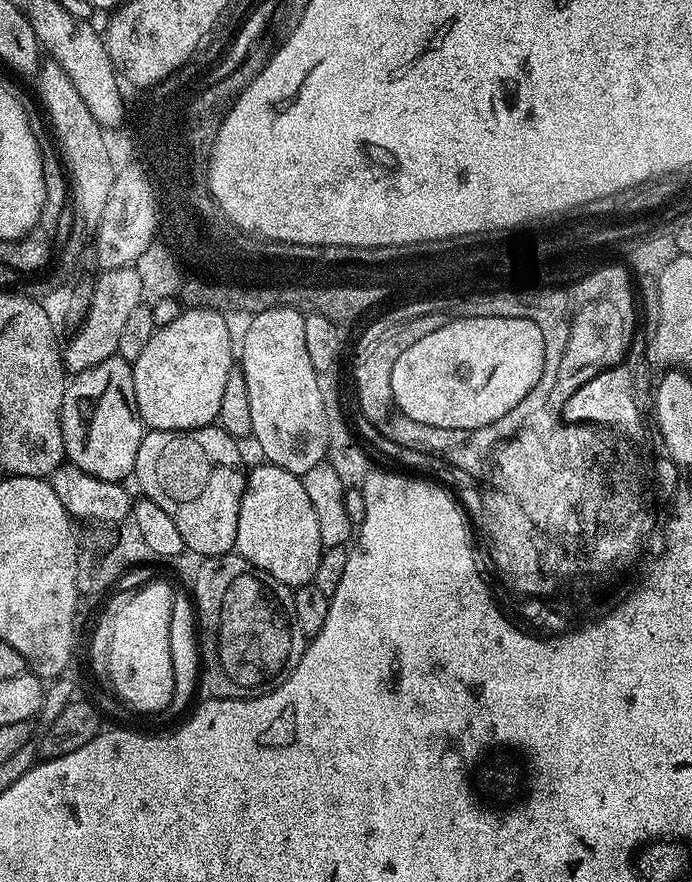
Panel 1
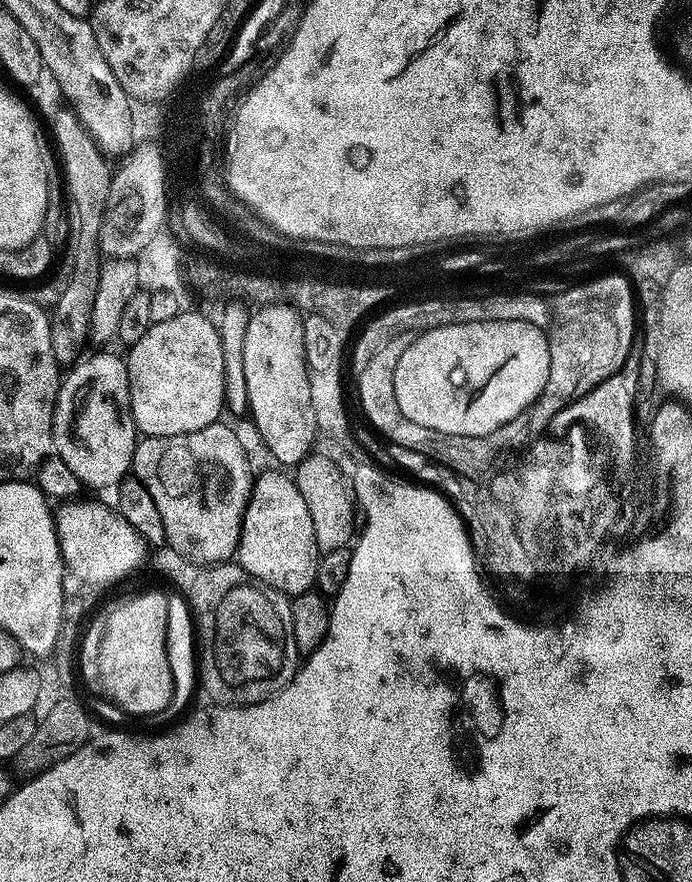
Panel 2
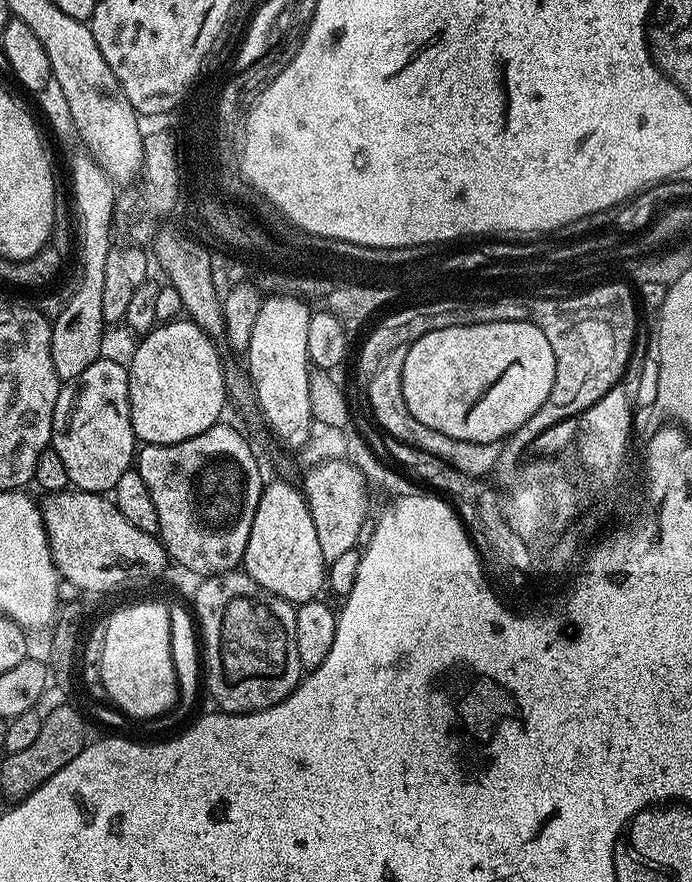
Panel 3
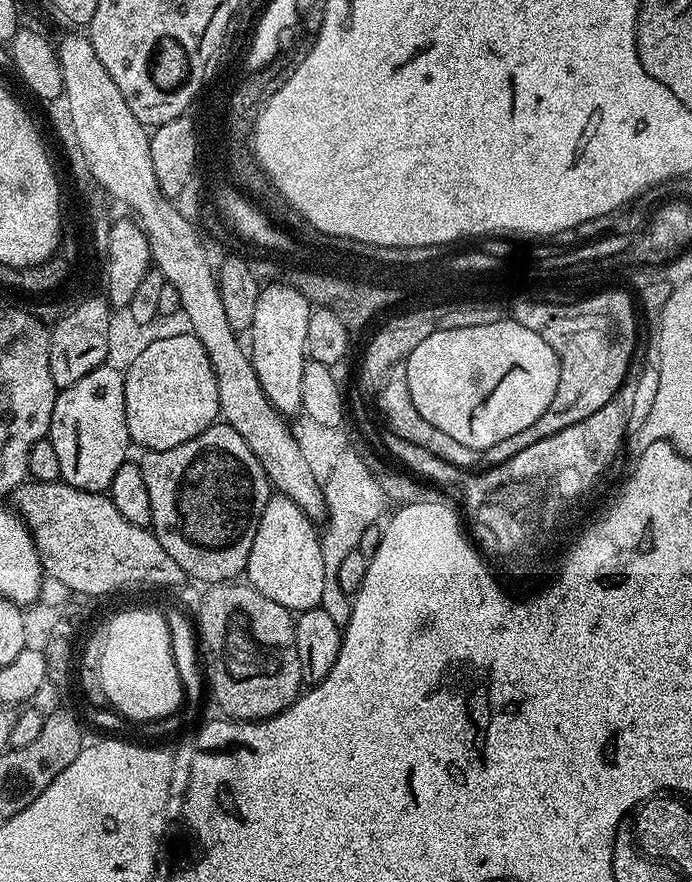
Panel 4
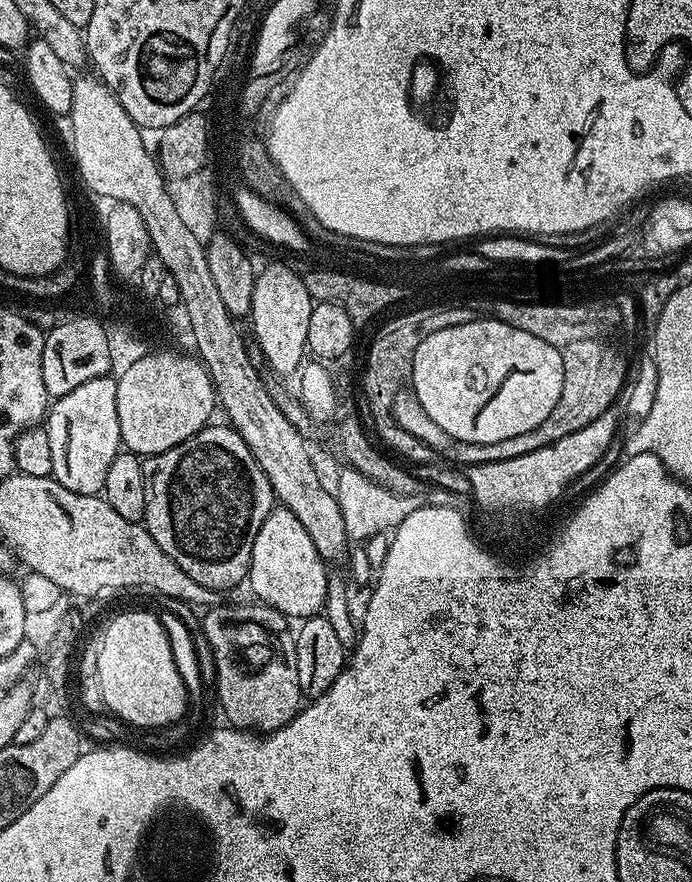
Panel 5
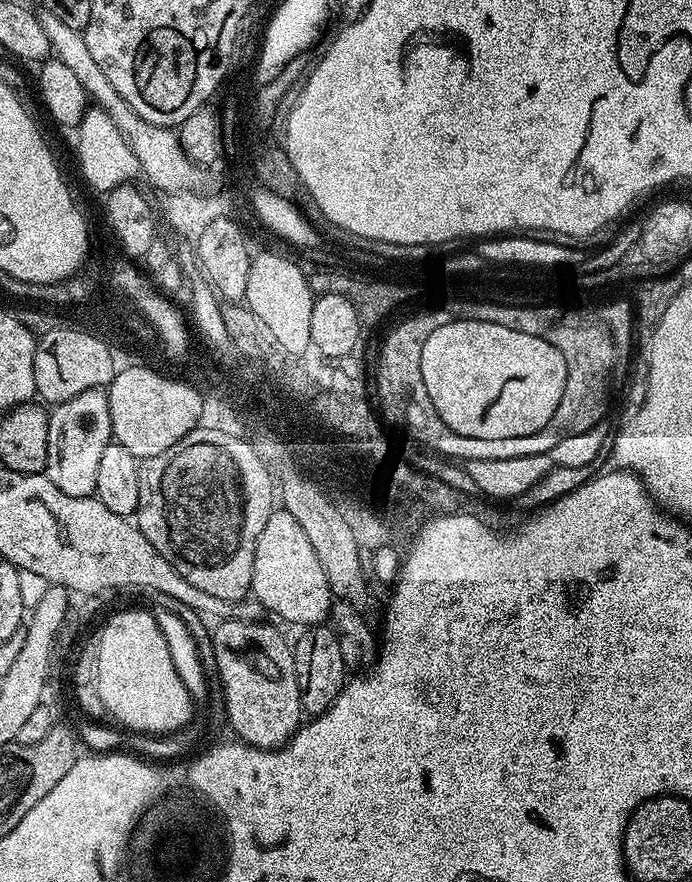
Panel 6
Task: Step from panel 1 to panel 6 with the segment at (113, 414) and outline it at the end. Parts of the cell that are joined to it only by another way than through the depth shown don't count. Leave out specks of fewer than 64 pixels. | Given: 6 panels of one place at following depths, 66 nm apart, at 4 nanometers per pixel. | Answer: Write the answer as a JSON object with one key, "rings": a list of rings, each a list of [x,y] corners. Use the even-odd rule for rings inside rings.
{"rings":[[[91,388],[66,402],[55,405],[48,417],[48,466],[46,475],[62,494],[82,498],[95,493],[98,466],[106,446],[113,443],[108,394],[104,388]]]}

